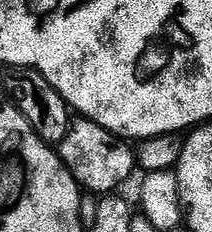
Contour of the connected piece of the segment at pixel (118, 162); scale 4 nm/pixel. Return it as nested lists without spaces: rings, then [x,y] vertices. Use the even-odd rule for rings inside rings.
[[[83,118],[73,119],[68,127],[66,138],[58,145],[61,162],[70,170],[81,189],[99,194],[112,194],[127,182],[132,171],[137,171],[136,154],[133,145],[127,139],[115,136],[110,130],[98,126],[98,122]]]

